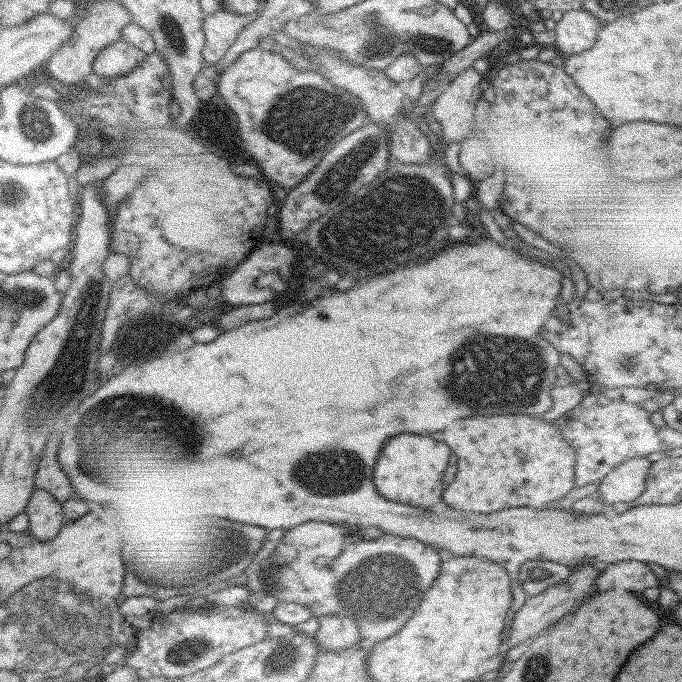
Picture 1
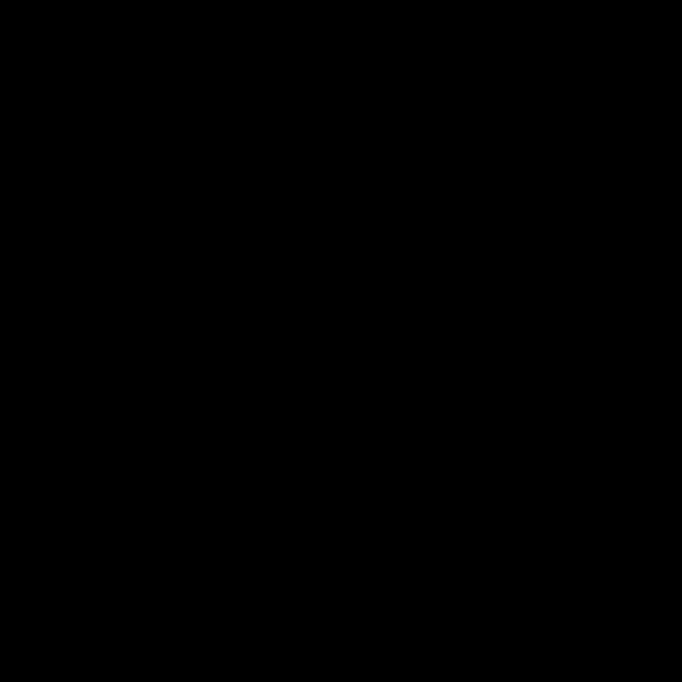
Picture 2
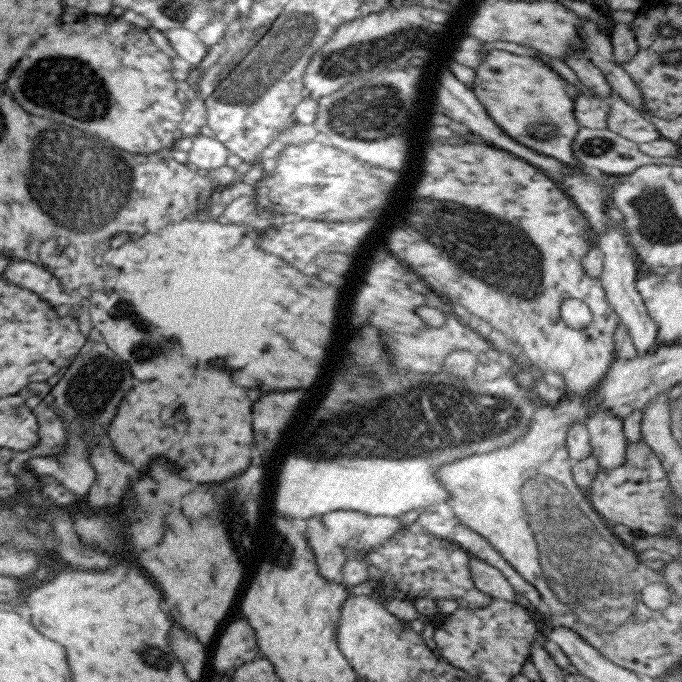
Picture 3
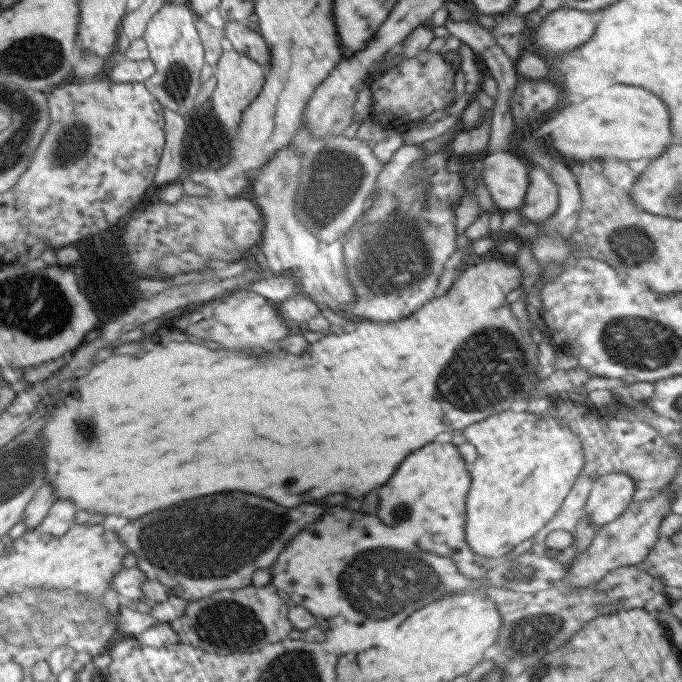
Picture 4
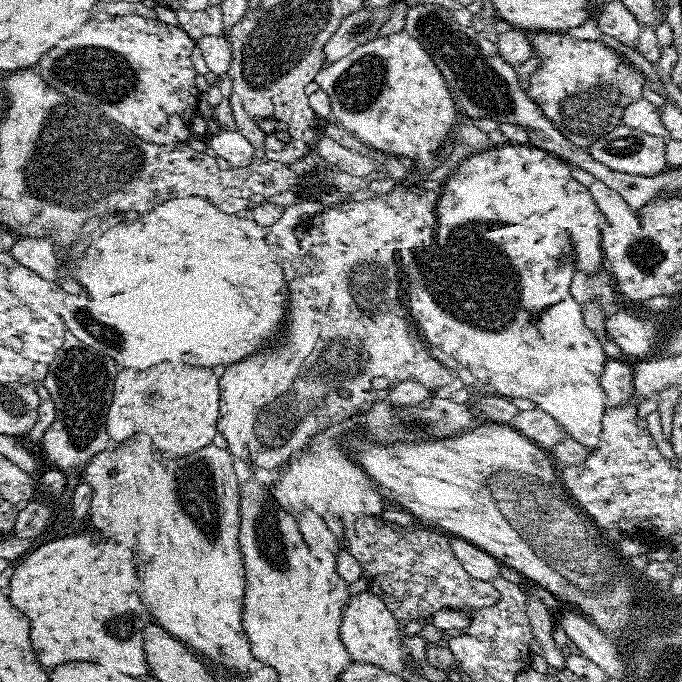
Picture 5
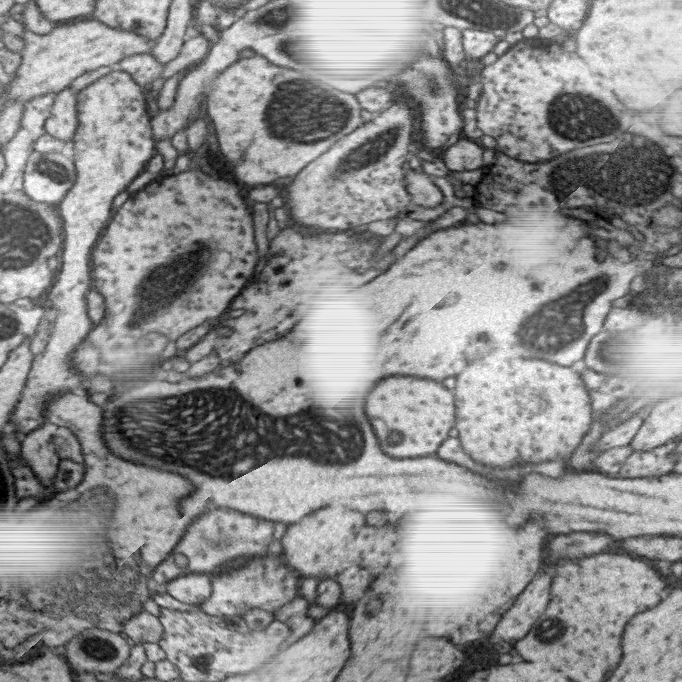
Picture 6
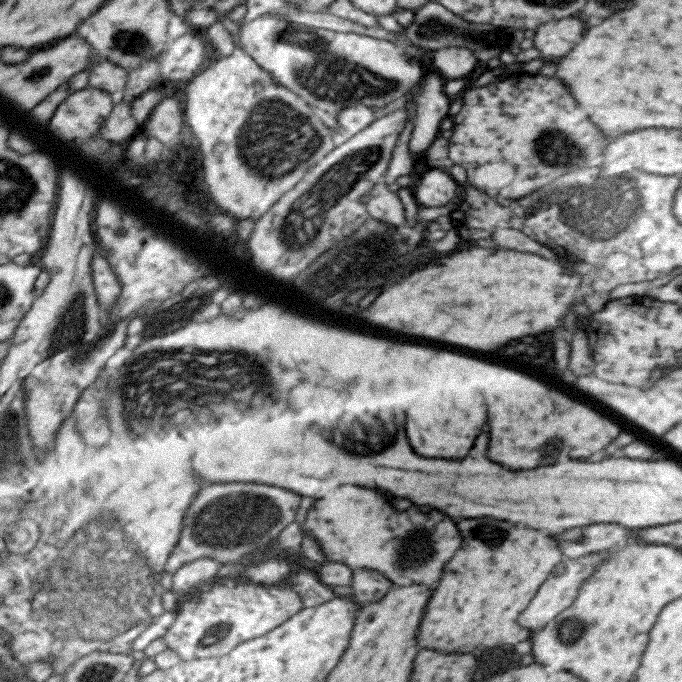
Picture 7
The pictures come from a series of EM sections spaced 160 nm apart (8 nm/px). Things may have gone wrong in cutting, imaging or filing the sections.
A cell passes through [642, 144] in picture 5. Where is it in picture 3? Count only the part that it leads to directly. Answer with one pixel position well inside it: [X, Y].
[604, 149]

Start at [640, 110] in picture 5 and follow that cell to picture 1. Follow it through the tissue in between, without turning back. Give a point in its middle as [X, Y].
[102, 23]

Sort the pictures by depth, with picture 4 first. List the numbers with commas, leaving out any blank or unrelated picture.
4, 1, 7, 6, 3, 5

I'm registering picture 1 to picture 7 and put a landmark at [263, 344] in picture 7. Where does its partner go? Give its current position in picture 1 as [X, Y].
[239, 381]

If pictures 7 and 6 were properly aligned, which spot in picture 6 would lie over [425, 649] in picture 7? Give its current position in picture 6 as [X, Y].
[417, 648]

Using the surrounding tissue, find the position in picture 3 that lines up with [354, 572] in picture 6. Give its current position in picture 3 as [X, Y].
[330, 573]

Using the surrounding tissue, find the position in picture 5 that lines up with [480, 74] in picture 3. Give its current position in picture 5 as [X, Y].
[541, 67]

